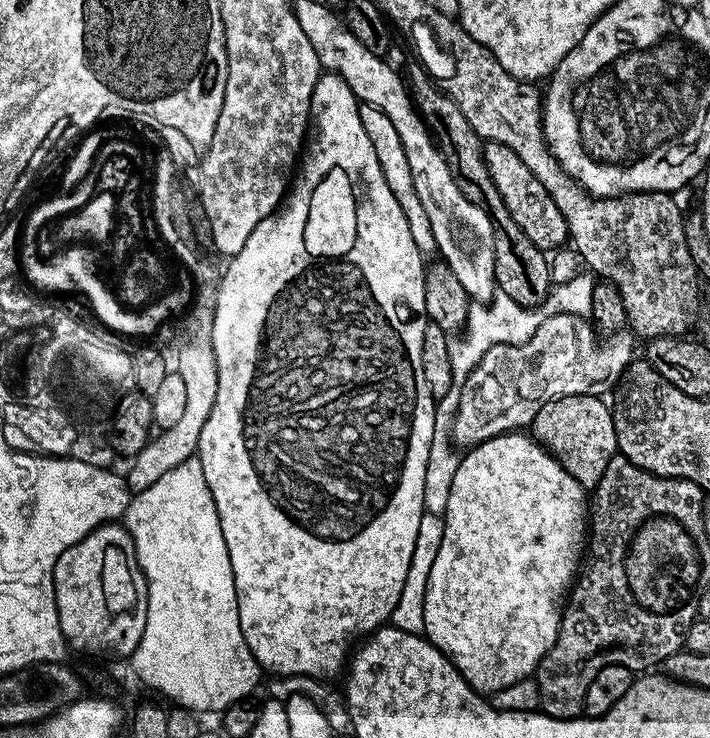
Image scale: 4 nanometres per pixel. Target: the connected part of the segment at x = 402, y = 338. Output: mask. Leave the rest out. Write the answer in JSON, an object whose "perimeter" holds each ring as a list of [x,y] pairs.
{"perimeter":[[[325,71],[314,86],[310,124],[314,131],[307,141],[302,163],[291,181],[290,191],[282,207],[262,222],[258,222],[258,226],[254,226],[254,234],[246,238],[246,246],[242,246],[242,250],[238,250],[238,254],[231,257],[227,261],[228,266],[226,264],[223,269],[220,291],[216,296],[216,309],[210,313],[210,320],[212,320],[210,339],[218,366],[218,398],[214,398],[214,410],[210,410],[210,418],[206,418],[206,426],[202,426],[198,459],[202,462],[202,474],[206,474],[206,486],[210,486],[210,494],[214,498],[214,506],[222,522],[222,538],[226,538],[226,550],[230,554],[230,566],[234,570],[234,586],[238,594],[238,618],[242,626],[242,634],[246,638],[246,646],[250,646],[261,669],[265,673],[273,672],[271,674],[273,677],[310,676],[313,680],[328,682],[333,679],[331,676],[336,676],[339,672],[341,675],[345,671],[350,659],[350,649],[357,641],[375,632],[377,628],[385,627],[391,621],[394,606],[398,606],[398,598],[402,598],[402,586],[406,586],[406,573],[410,570],[410,558],[414,558],[414,542],[418,542],[418,526],[426,514],[424,510],[426,466],[436,429],[438,404],[432,399],[430,386],[426,386],[426,377],[422,374],[422,338],[426,326],[430,323],[426,314],[426,294],[424,293],[425,257],[414,242],[413,236],[410,235],[410,226],[406,226],[406,214],[402,214],[402,206],[398,206],[393,192],[390,191],[390,186],[386,186],[386,178],[382,178],[382,166],[378,166],[378,154],[374,154],[374,146],[370,146],[370,137],[366,135],[366,130],[362,130],[360,104],[356,95],[352,93],[350,86],[346,86],[343,78],[335,72]]]}

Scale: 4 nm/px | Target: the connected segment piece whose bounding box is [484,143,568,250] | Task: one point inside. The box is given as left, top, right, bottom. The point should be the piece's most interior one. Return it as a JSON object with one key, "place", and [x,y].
{"place":[532,207]}

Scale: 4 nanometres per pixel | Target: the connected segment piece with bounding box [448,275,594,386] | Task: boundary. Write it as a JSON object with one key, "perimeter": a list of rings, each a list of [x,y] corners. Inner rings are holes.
{"perimeter":[[[576,276],[573,280],[566,281],[565,284],[557,283],[549,292],[548,299],[544,301],[542,307],[523,308],[518,306],[518,302],[514,302],[514,298],[510,298],[502,291],[497,291],[483,306],[469,307],[468,322],[464,326],[462,335],[453,339],[448,346],[453,385],[463,385],[474,370],[474,366],[482,362],[486,350],[499,344],[526,342],[534,334],[534,330],[538,330],[546,313],[549,316],[556,316],[559,312],[565,312],[570,316],[587,317],[592,310],[592,289],[594,287],[593,277],[588,276]]]}

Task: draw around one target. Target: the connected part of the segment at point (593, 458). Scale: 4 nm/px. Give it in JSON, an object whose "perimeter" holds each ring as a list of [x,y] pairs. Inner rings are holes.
{"perimeter":[[[599,396],[558,398],[554,402],[546,402],[546,406],[542,406],[542,410],[538,410],[538,414],[530,425],[530,432],[535,440],[586,490],[596,489],[598,482],[602,482],[602,474],[606,474],[606,466],[610,466],[610,458],[614,458],[618,454],[612,408],[604,405],[604,402]]]}

